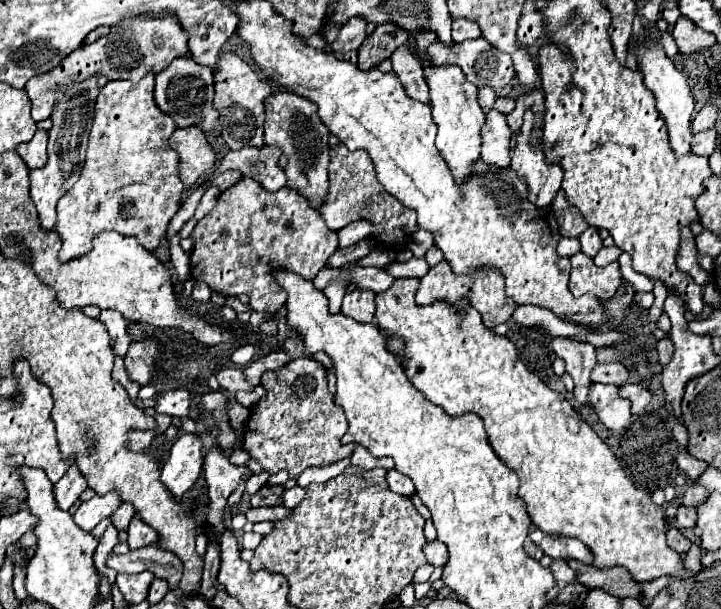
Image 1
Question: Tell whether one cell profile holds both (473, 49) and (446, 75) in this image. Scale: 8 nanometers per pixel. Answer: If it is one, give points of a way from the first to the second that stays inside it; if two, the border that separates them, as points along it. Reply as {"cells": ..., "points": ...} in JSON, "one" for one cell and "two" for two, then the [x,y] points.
{"cells":"two","points":[[424,62],[432,66],[459,66],[463,70],[468,82],[472,82],[479,89]]}

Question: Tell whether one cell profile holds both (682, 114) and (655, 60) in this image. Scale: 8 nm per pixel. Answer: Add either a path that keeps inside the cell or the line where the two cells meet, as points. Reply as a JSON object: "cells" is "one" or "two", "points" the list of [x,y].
{"cells":"one","points":[[662,78]]}

